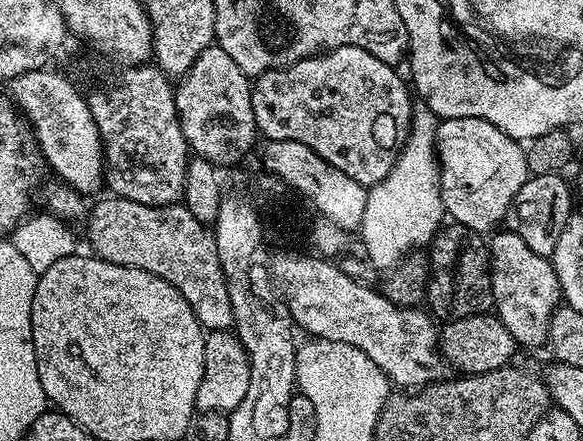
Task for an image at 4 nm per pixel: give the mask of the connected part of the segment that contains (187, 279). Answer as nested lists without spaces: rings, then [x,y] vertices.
[[[105,197],[89,208],[84,220],[86,235],[90,238],[89,250],[98,258],[112,265],[124,265],[132,269],[144,269],[168,281],[192,305],[196,317],[207,332],[229,331],[234,325],[232,301],[228,301],[228,285],[220,269],[220,257],[216,253],[214,232],[207,224],[196,221],[184,205],[153,207],[140,205],[140,201],[128,201],[121,197]]]

